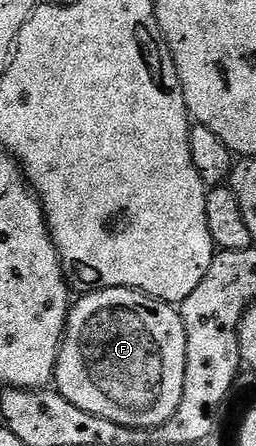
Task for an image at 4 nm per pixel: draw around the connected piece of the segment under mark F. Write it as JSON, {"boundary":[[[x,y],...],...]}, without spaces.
{"boundary":[[[101,288],[91,290],[88,296],[83,296],[79,301],[70,305],[67,313],[67,325],[63,331],[63,341],[59,347],[59,357],[55,363],[54,387],[59,395],[64,396],[73,406],[85,410],[89,414],[97,414],[97,418],[105,418],[109,422],[117,422],[117,426],[146,430],[148,428],[160,428],[181,406],[181,394],[185,386],[185,350],[187,349],[187,335],[183,320],[179,316],[178,307],[167,304],[163,300],[154,300],[144,292],[135,292],[131,288]]]}

